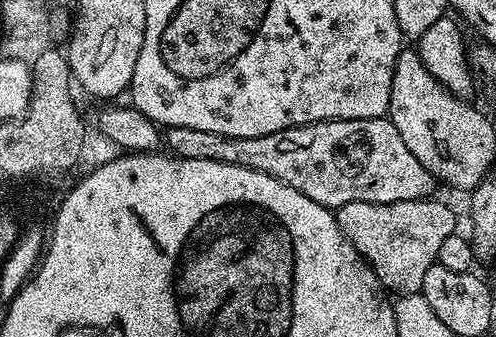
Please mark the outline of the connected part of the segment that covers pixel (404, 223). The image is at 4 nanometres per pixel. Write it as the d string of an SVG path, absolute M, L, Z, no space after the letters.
M435 200L398 201L388 205L345 203L334 210L345 239L353 243L371 266L384 290L395 295L419 293L425 283L425 271L439 260L441 242L457 232L454 211Z

